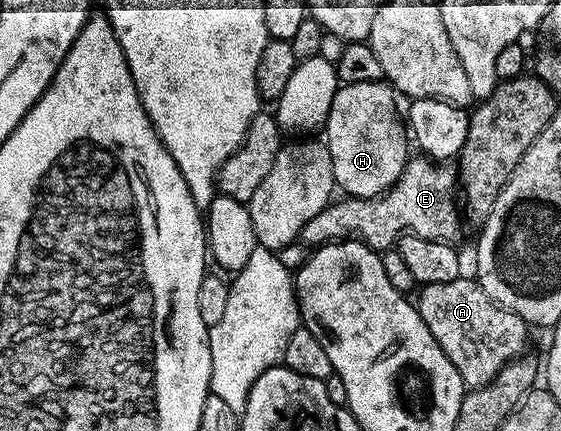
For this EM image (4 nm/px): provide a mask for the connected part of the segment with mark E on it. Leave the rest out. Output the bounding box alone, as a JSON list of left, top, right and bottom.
[299,154,462,249]

